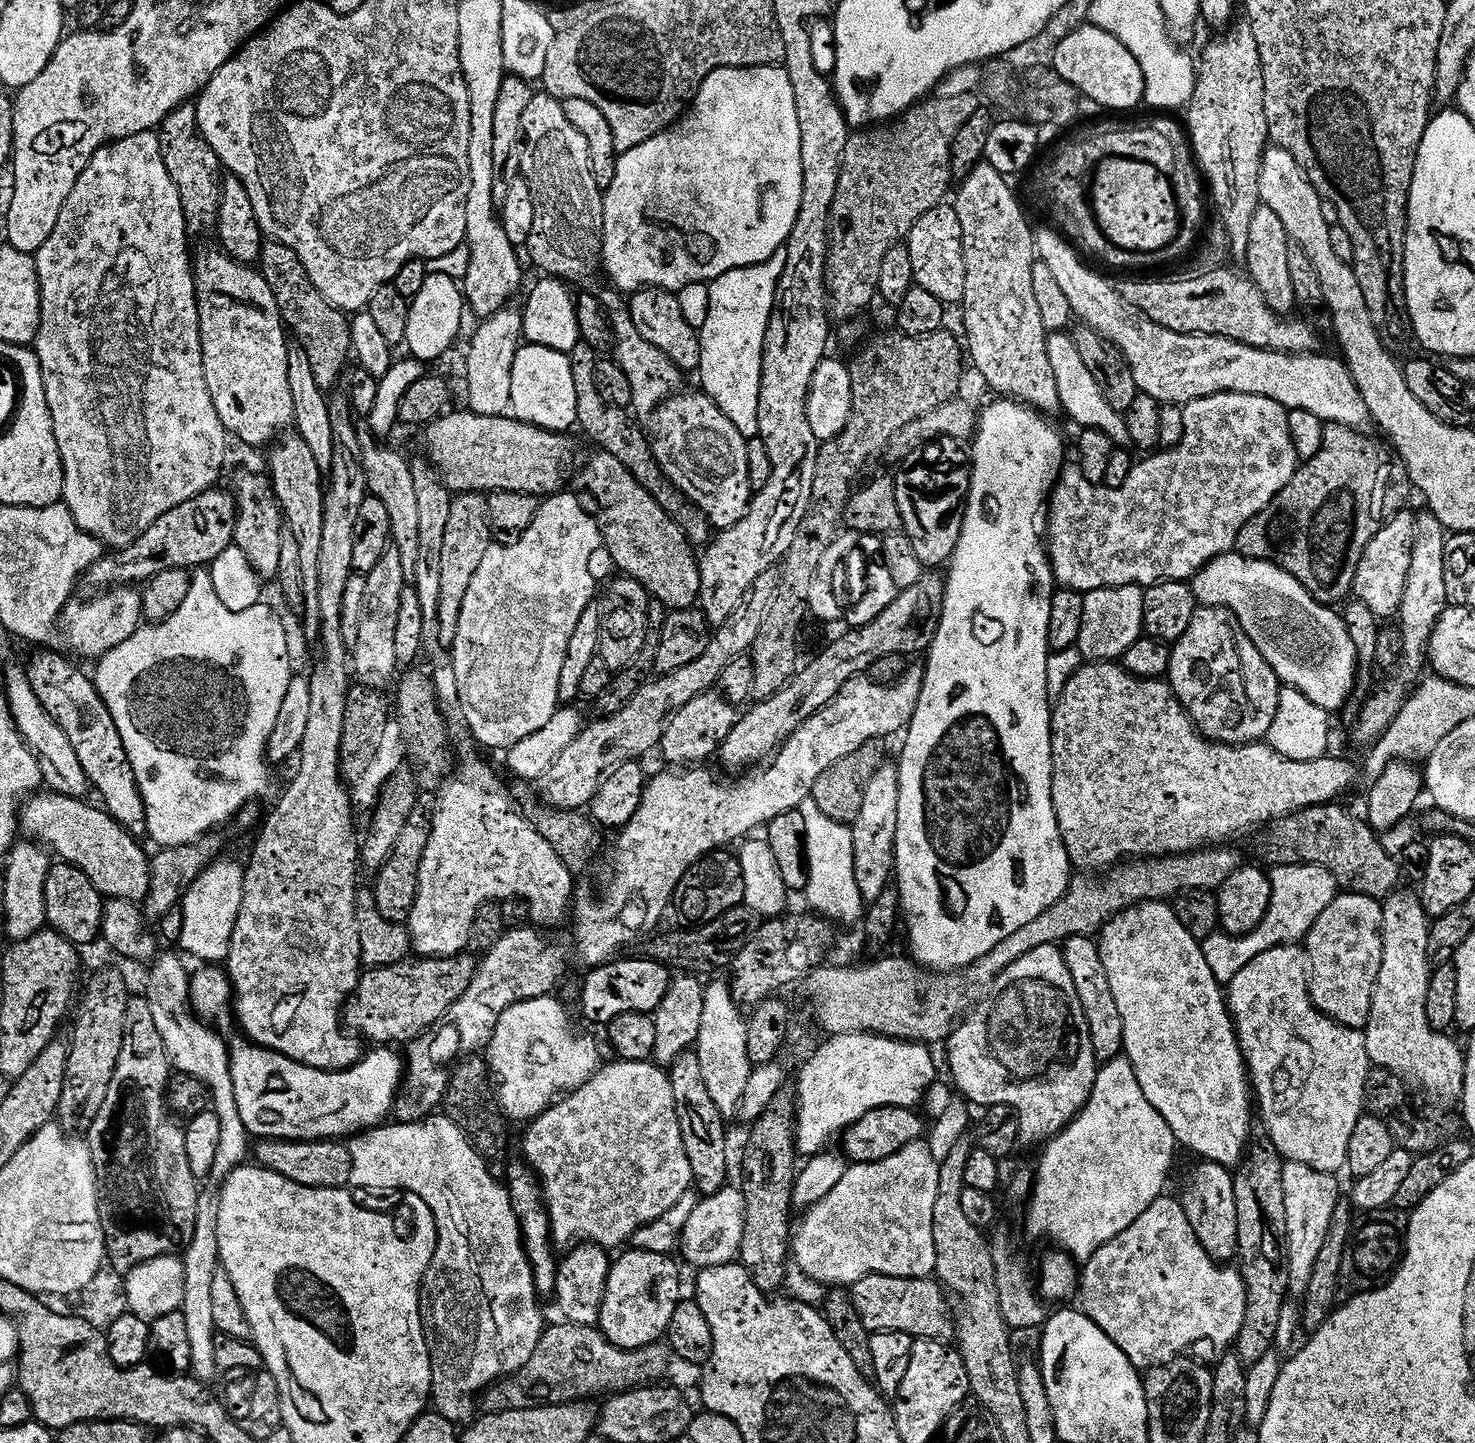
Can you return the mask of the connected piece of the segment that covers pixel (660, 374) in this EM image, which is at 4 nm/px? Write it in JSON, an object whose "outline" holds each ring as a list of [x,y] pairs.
{"outline":[[[608,290],[608,293],[603,294],[602,301],[611,316],[611,328],[615,340],[614,359],[622,366],[622,370],[626,370],[626,378],[630,378],[631,409],[639,419],[651,419],[655,415],[656,409],[664,401],[681,391],[682,372],[666,353],[658,350],[656,346],[650,346],[650,342],[646,342],[646,338],[642,338],[642,334],[638,334],[638,326],[634,326],[628,304],[621,293]]]}

